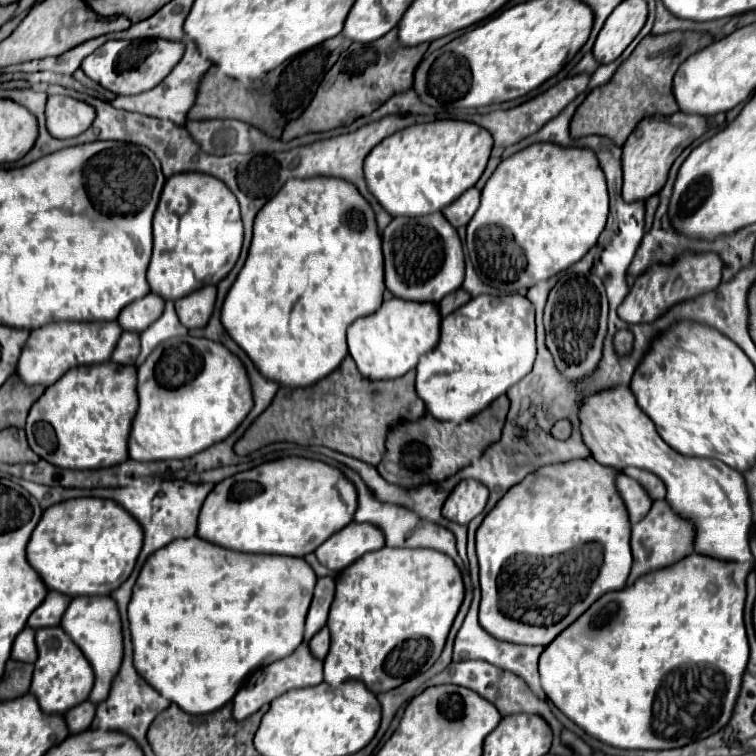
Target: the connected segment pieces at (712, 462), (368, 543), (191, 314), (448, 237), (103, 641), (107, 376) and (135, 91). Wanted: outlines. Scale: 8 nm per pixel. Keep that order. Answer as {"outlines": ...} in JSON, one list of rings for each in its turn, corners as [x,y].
{"outlines":[[[[629,387],[601,391],[597,397],[589,397],[581,407],[579,419],[583,441],[589,445],[595,461],[617,471],[623,471],[625,467],[639,467],[661,477],[667,487],[667,501],[671,509],[695,529],[695,553],[721,561],[755,565],[749,545],[753,511],[741,473],[729,469],[729,465],[717,459],[683,457],[673,451],[659,437],[653,421],[639,409]]],[[[349,523],[335,535],[331,535],[317,551],[317,559],[331,571],[343,571],[369,551],[385,547],[383,533],[371,523]]],[[[207,285],[205,289],[199,289],[197,293],[191,293],[189,297],[183,297],[181,301],[175,303],[179,321],[187,329],[199,329],[205,327],[215,305],[215,295],[217,289],[213,285]]],[[[441,213],[419,219],[393,219],[383,231],[383,255],[385,285],[399,299],[439,303],[445,295],[457,291],[465,277],[465,259],[459,235]]],[[[75,597],[69,603],[69,607],[61,619],[61,627],[73,639],[73,643],[83,651],[83,655],[89,659],[89,663],[95,671],[95,685],[91,689],[89,701],[93,701],[93,705],[105,701],[105,697],[109,695],[109,689],[111,689],[111,681],[113,681],[115,673],[119,671],[119,665],[123,659],[121,619],[119,619],[115,601],[111,597]]],[[[111,361],[69,369],[57,383],[47,387],[41,399],[31,407],[27,417],[29,447],[51,465],[61,469],[103,469],[127,461],[127,437],[137,411],[137,369],[131,365],[113,365]]],[[[135,39],[135,47],[131,41],[107,41],[97,49],[97,53],[91,53],[83,59],[81,69],[89,79],[113,91],[115,95],[139,95],[157,87],[179,63],[183,51],[183,43],[165,39]]]]}

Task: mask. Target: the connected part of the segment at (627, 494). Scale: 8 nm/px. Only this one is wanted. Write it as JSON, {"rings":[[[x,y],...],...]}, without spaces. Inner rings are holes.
{"rings":[[[625,473],[617,475],[615,485],[617,485],[617,491],[619,491],[621,499],[625,501],[625,507],[629,511],[631,523],[641,521],[647,515],[647,511],[651,509],[651,503],[653,503],[649,499],[649,495],[645,493],[645,489],[637,481],[633,481],[631,477],[627,477]]]}

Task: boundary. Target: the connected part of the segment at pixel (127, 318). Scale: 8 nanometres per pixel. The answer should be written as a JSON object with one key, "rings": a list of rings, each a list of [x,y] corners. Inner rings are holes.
{"rings":[[[149,293],[141,301],[133,301],[133,305],[127,305],[121,311],[121,317],[117,317],[117,321],[123,331],[143,333],[153,321],[161,317],[163,307],[165,307],[165,301],[159,295]]]}

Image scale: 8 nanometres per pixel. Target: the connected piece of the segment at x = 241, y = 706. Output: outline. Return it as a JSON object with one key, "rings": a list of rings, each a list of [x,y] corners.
{"rings":[[[303,643],[297,653],[285,657],[285,659],[279,659],[275,663],[271,663],[269,667],[265,667],[253,683],[247,683],[243,685],[237,695],[233,697],[233,717],[237,721],[257,713],[265,703],[271,703],[275,697],[283,695],[285,691],[289,689],[297,689],[297,687],[313,687],[313,685],[319,685],[323,683],[323,663],[319,659],[315,659],[307,647],[307,643]]]}

